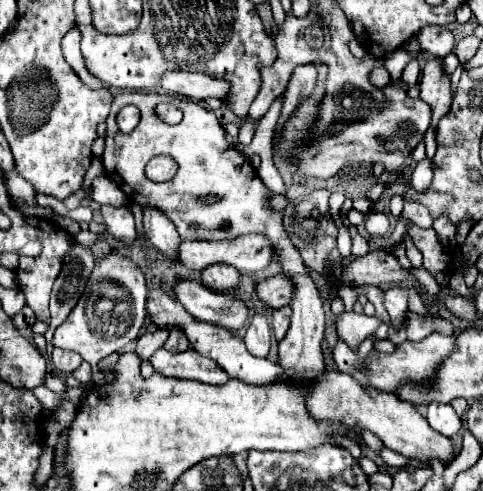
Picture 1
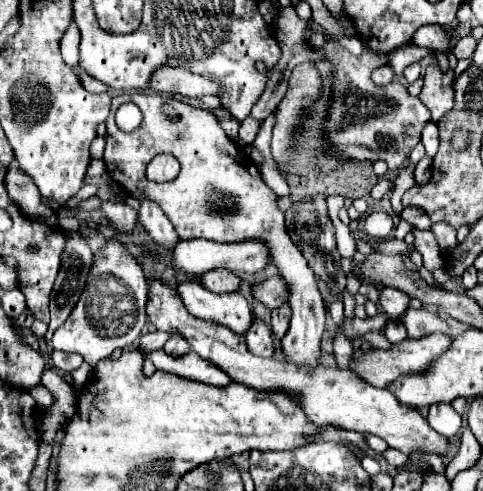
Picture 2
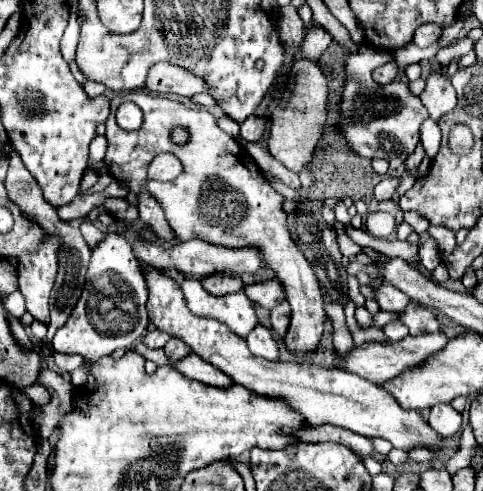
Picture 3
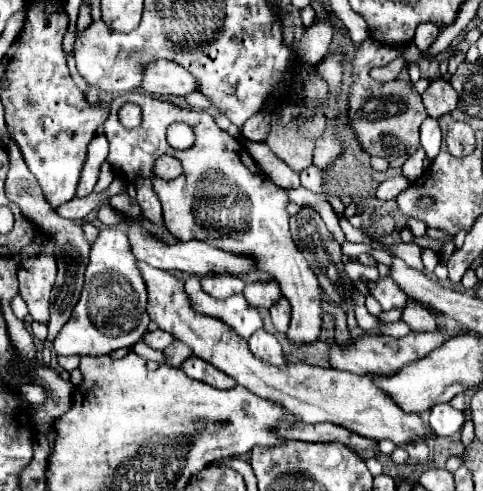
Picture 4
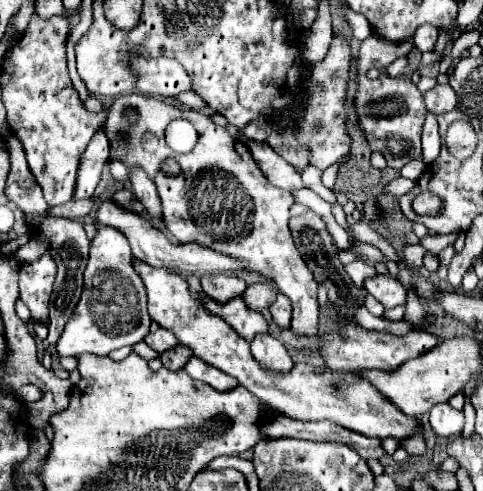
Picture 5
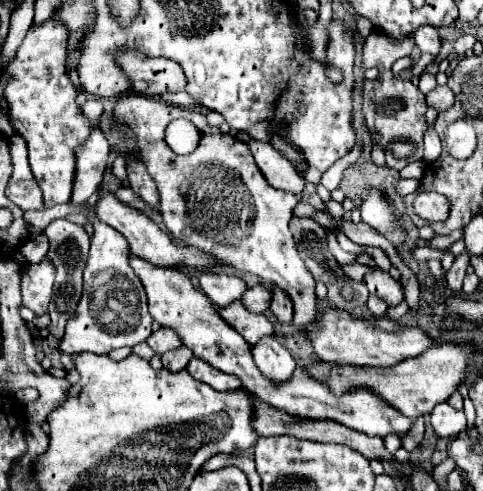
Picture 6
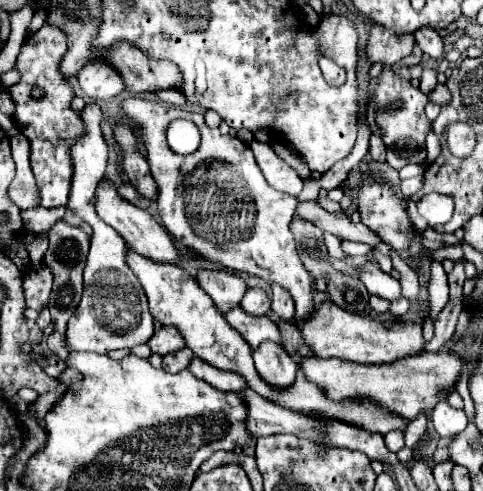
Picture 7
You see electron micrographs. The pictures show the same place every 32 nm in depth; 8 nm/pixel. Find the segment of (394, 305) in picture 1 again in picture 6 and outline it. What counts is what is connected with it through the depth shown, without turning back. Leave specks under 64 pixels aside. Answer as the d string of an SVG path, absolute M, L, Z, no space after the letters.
M374 268L372 272L368 272L362 282L366 284L368 292L386 300L390 306L398 304L404 300L404 294L402 294L402 284L398 280L394 280L388 272L382 272L378 268Z

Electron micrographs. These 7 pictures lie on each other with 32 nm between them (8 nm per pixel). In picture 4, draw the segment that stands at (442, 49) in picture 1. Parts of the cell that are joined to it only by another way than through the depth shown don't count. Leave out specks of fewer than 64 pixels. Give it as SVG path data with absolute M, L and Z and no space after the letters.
M420 24L420 28L416 28L416 36L414 36L414 44L426 52L432 42L436 40L436 36L440 34L440 28L436 24Z

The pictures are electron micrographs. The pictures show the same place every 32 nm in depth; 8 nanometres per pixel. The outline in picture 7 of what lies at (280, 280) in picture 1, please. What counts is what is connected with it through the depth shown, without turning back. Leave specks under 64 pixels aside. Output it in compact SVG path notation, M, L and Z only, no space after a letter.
M248 288L240 302L240 308L252 316L266 316L270 310L270 296L262 288Z

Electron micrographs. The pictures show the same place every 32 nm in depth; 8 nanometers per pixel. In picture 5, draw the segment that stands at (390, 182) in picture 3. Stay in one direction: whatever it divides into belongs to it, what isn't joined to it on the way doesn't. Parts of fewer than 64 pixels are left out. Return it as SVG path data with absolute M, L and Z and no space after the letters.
M398 176L396 180L392 180L392 182L384 188L384 192L386 192L386 194L396 194L396 196L402 196L402 194L408 194L414 186L416 186L416 182L414 182L414 180L406 180L406 178Z

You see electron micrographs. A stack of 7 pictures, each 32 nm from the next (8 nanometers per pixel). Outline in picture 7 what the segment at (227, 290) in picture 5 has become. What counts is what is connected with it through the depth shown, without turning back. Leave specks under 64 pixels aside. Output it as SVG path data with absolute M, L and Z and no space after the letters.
M200 268L196 279L220 312L228 312L238 306L244 292L248 290L246 282L240 276L223 269Z

